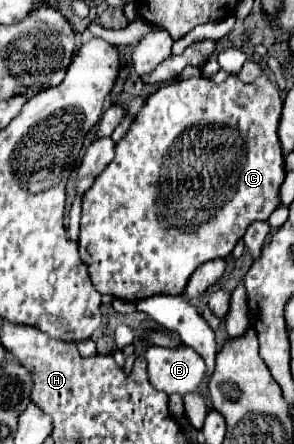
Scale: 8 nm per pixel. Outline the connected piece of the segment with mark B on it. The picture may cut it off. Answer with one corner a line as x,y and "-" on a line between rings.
184,344
176,350
160,348
160,346
148,346
144,356
148,360
150,382
156,390
162,390
166,394
180,394
180,396
200,392
200,386
204,384
204,376
206,376
206,364
192,348
188,348

